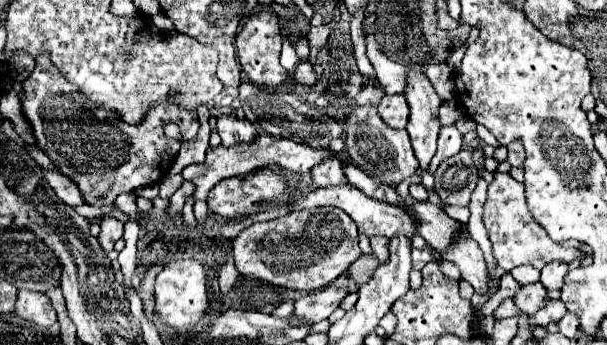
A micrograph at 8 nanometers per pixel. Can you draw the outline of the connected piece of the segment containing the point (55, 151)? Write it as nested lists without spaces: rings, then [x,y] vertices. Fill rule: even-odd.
[[[45,53],[37,57],[35,71],[23,81],[21,101],[23,113],[37,135],[37,147],[49,155],[63,175],[73,175],[83,199],[95,207],[111,205],[119,193],[127,193],[139,185],[157,183],[169,161],[177,157],[181,141],[193,139],[199,131],[197,115],[175,105],[155,105],[141,127],[119,123],[115,113],[89,105],[73,83],[63,81]],[[171,121],[179,121],[181,139],[169,139],[163,133]]]

